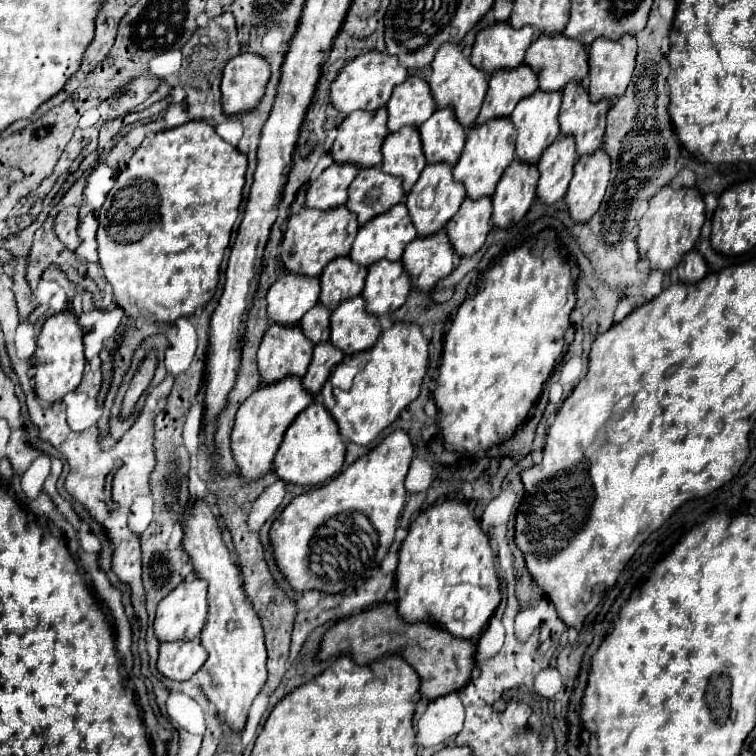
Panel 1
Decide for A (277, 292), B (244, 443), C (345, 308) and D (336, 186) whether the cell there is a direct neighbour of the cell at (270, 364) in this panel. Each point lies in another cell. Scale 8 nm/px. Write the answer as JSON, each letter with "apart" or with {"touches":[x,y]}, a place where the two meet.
{"A":{"touches":[283,325]},"B":{"touches":[282,378]},"C":"apart","D":"apart"}

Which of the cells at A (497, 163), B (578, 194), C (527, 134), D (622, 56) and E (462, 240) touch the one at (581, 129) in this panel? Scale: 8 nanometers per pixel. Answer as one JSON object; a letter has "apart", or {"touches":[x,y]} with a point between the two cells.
{"A":"apart","B":{"touches":[592,152]},"C":{"touches":[559,112]},"D":{"touches":[591,99]},"E":"apart"}

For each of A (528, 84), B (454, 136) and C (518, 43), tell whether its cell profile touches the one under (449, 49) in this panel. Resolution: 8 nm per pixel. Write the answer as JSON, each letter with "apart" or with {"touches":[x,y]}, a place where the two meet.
{"A":{"touches":[483,100]},"B":{"touches":[454,115]},"C":{"touches":[478,67]}}

